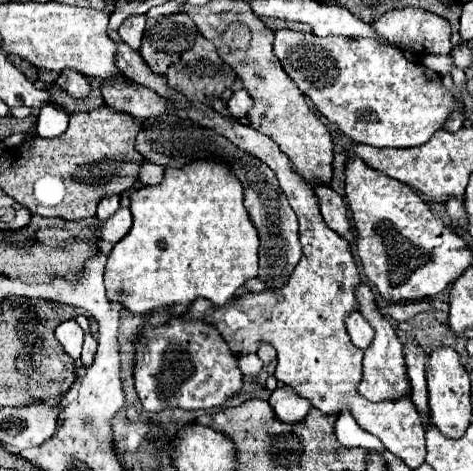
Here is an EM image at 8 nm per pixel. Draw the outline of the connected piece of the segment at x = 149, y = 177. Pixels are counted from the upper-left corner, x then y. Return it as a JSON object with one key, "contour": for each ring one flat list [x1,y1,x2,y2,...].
{"contour":[[143,163,141,165,141,175,139,175,139,181,141,185,155,185,155,183,161,183,163,179,163,167,157,167,155,163]]}

